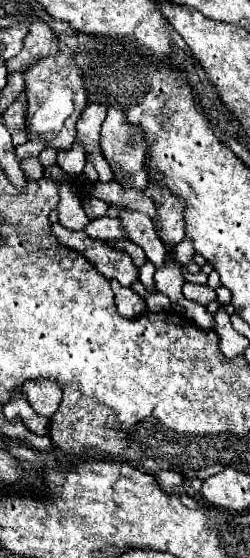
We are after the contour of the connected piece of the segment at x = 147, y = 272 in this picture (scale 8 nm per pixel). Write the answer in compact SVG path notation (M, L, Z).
M146 261L144 265L142 265L142 275L140 275L140 279L142 279L142 285L148 289L148 291L156 291L156 287L154 287L154 283L152 283L152 277L154 277L154 265L150 263L150 261Z

